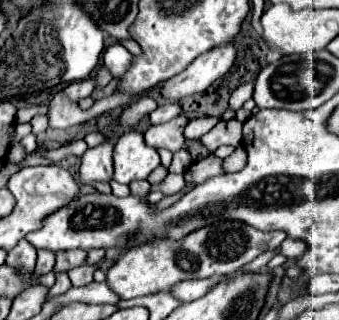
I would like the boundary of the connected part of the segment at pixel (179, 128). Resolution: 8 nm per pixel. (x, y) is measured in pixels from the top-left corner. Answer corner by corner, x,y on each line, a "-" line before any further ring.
179,115
167,123
161,123
161,125
151,125
147,131
145,131
145,143
149,147
155,147
155,149
169,149
169,151
179,151
185,147
185,137
183,137
183,129
187,125
187,117
185,115

